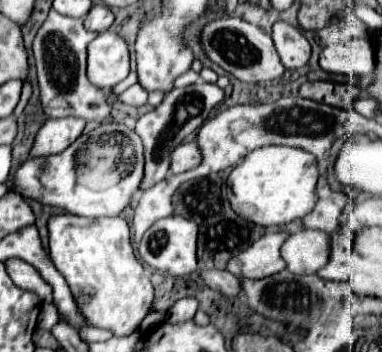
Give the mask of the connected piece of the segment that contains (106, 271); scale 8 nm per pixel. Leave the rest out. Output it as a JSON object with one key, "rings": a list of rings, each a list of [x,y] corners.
{"rings":[[[52,214],[48,220],[48,234],[50,234],[50,258],[56,264],[56,268],[64,274],[78,308],[82,310],[82,316],[98,328],[108,328],[116,336],[130,334],[138,328],[140,320],[150,312],[152,308],[152,296],[154,288],[148,276],[148,270],[144,264],[136,258],[132,244],[130,244],[130,228],[124,218],[112,218],[112,224],[108,220],[94,222],[88,218],[80,218],[74,214]]]}

